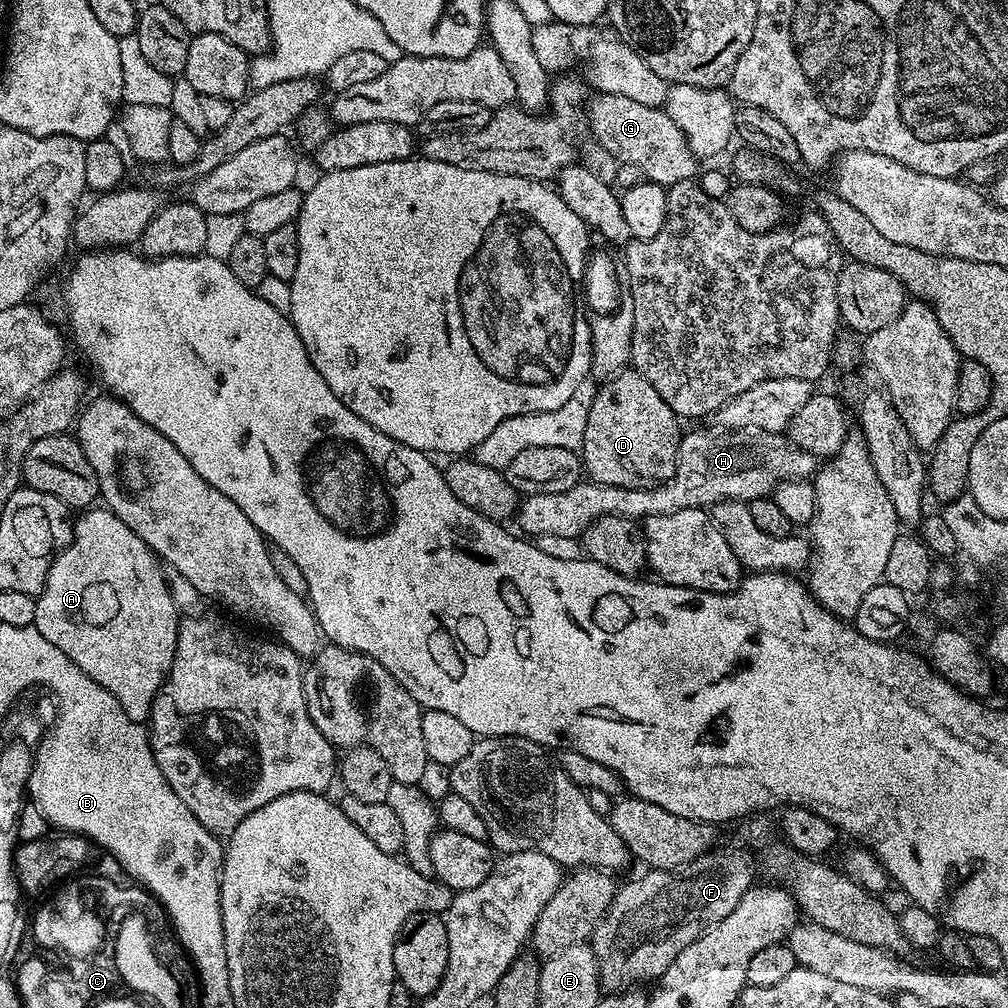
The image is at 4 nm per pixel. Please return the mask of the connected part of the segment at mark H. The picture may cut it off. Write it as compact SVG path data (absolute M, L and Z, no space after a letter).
M696 428L681 435L676 474L655 488L619 488L581 482L570 490L524 496L519 501L514 523L528 538L542 534L580 538L594 520L604 515L624 516L640 522L649 516L670 514L674 510L707 509L721 500L747 502L769 495L782 480L807 480L817 471L817 457L792 443L787 435L759 430L712 428Z

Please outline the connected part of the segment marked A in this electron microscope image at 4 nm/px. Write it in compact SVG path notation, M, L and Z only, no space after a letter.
M93 506L75 517L72 541L53 560L44 588L36 597L34 627L46 642L58 646L82 674L110 690L129 718L144 722L151 717L154 698L172 671L180 620L161 561L111 508Z

